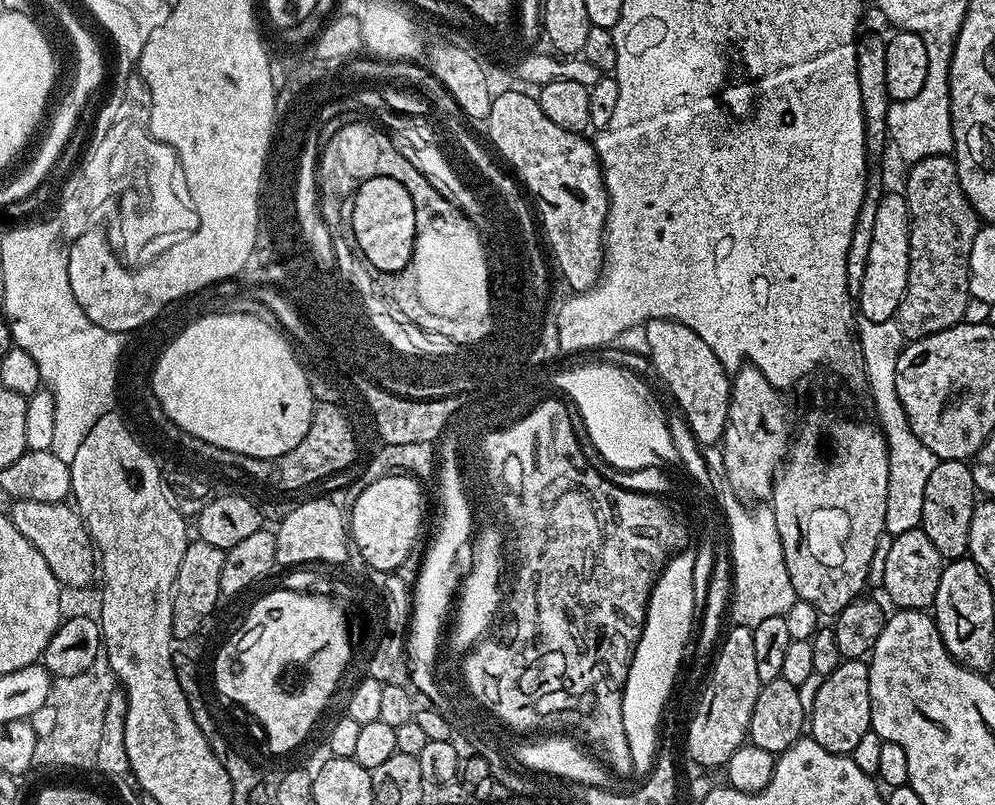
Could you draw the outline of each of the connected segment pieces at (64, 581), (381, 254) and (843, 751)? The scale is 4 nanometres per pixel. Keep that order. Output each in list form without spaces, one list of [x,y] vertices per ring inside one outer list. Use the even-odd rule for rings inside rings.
[[[15,500],[8,517],[15,529],[46,559],[51,573],[61,585],[89,587],[93,583],[96,576],[96,552],[88,528],[75,507],[64,502]]]
[[[370,178],[350,201],[352,236],[360,247],[360,256],[378,271],[401,272],[411,258],[415,246],[414,203],[408,193],[409,185],[394,178]]]
[[[845,659],[834,670],[834,674],[824,677],[814,701],[813,710],[806,720],[810,738],[830,754],[846,756],[872,727],[870,718],[870,682],[868,664],[863,659]]]

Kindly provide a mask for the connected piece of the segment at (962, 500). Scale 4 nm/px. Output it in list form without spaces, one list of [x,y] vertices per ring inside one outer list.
[[[937,460],[930,479],[926,481],[920,527],[924,529],[926,538],[934,542],[934,550],[938,550],[945,561],[962,560],[968,556],[970,518],[977,503],[978,489],[971,467],[962,460]]]

